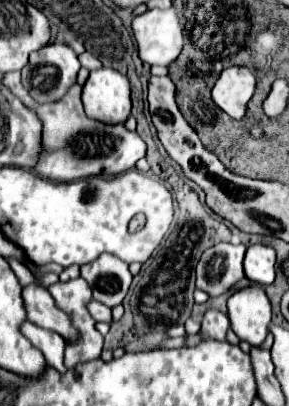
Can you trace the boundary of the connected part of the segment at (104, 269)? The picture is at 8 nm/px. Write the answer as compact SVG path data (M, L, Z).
M102 253L98 259L82 265L80 269L96 301L104 303L106 307L114 307L124 301L128 287L132 283L128 263L110 253Z

